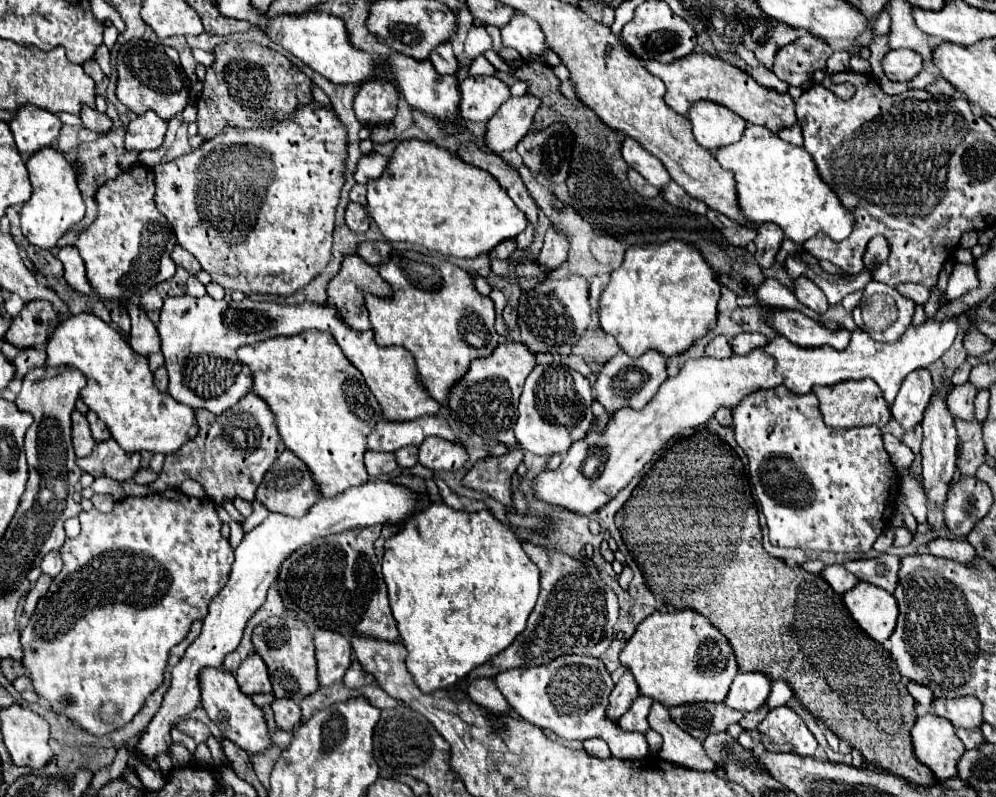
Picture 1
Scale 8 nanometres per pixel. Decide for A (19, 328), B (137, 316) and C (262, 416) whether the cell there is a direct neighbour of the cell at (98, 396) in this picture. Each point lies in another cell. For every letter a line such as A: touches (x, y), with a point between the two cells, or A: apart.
A: touches (51, 332)
B: touches (132, 348)
C: touches (192, 438)

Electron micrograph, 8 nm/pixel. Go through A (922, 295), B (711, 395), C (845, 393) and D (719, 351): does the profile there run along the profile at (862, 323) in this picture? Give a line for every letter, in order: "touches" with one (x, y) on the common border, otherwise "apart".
A: touches (905, 296)
B: touches (883, 341)
C: apart
D: apart

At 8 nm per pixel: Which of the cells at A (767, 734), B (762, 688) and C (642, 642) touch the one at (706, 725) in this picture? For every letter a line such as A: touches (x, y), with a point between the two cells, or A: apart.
A: apart
B: touches (732, 708)
C: touches (696, 702)

